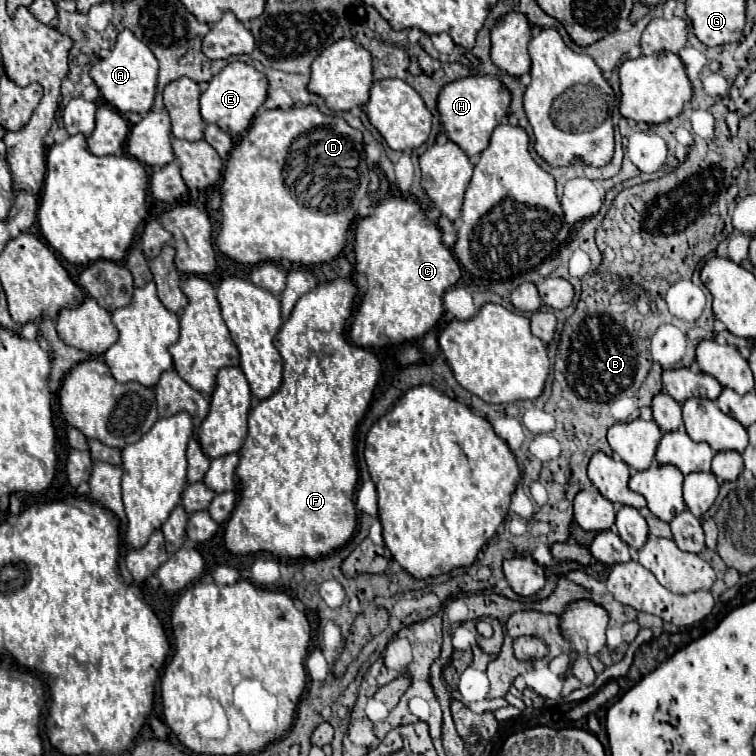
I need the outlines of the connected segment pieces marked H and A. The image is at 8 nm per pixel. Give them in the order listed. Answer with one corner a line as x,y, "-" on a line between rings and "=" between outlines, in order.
464,77
452,81
440,89
436,101
436,109
442,121
442,131
468,157
476,157
488,147
494,127
506,121
508,117
508,105
510,105
510,93
496,77
=
124,29
118,35
116,45
112,47
110,55
106,59
100,59
92,69
90,69
92,81
98,85
102,99
116,109
118,113
148,113
152,103
154,103
154,93
156,93
156,77
158,77
158,61
152,55
152,51
140,43
128,29

